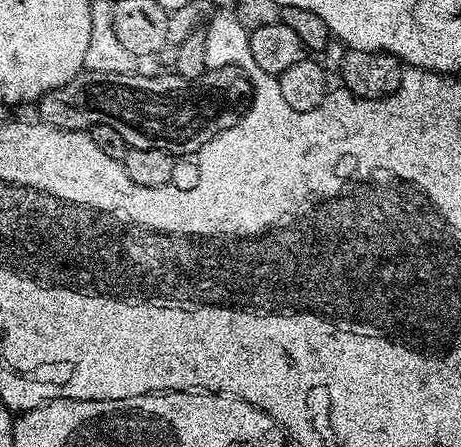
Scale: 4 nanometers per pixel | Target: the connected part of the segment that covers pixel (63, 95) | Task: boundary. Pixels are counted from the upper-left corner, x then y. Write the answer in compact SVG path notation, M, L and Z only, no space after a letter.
M219 66L206 69L203 76L195 80L180 78L175 72L169 74L116 74L115 72L91 72L82 69L67 84L47 92L36 103L40 121L61 130L88 131L95 125L111 125L123 136L129 148L159 148L163 152L180 156L196 155L216 134L227 132L240 120L253 97L253 85L249 83L248 73L235 66Z

